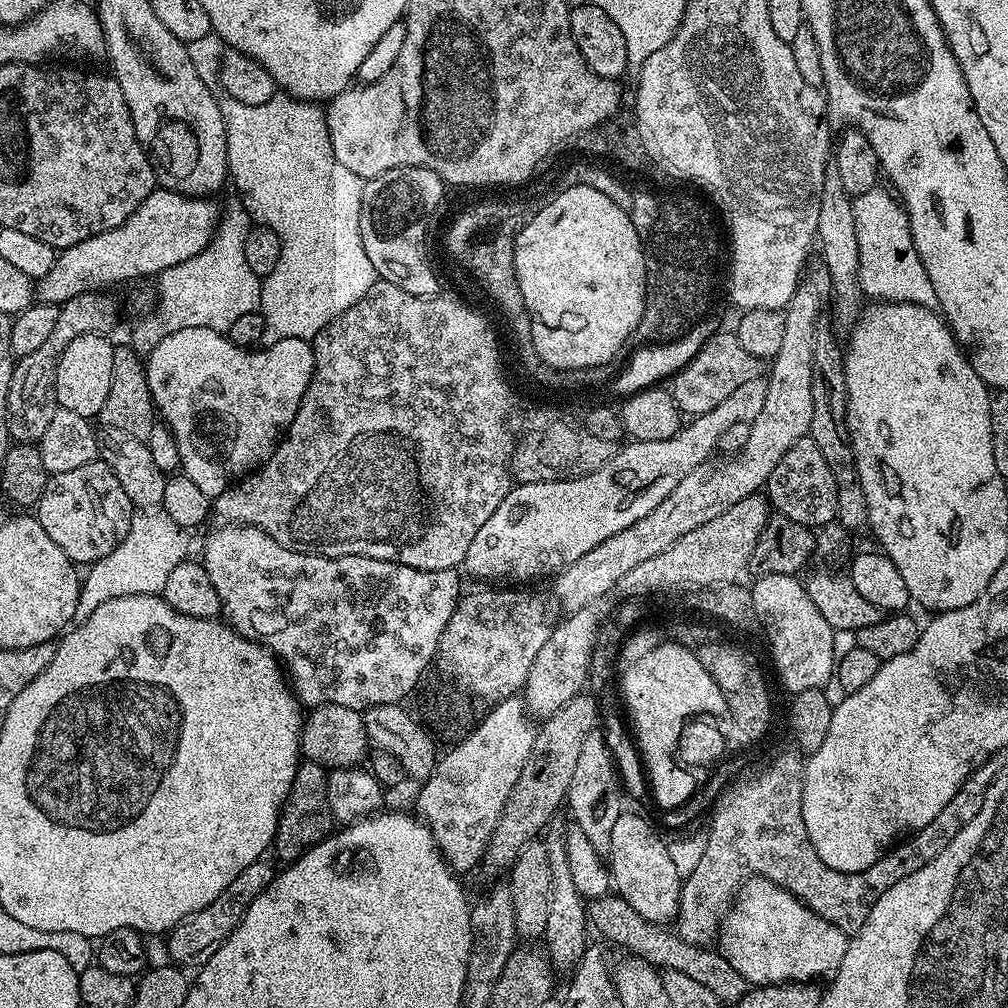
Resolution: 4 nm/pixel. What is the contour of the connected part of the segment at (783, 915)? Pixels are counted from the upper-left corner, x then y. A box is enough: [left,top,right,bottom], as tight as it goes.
[718,878,849,986]

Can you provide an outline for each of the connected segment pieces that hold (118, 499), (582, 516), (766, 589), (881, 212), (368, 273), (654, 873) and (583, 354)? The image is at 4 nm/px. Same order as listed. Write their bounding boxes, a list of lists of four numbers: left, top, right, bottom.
[[34,458,134,566],[463,375,768,582],[750,574,838,694],[852,186,935,309],[219,94,378,342],[606,811,682,925],[511,185,646,370]]

